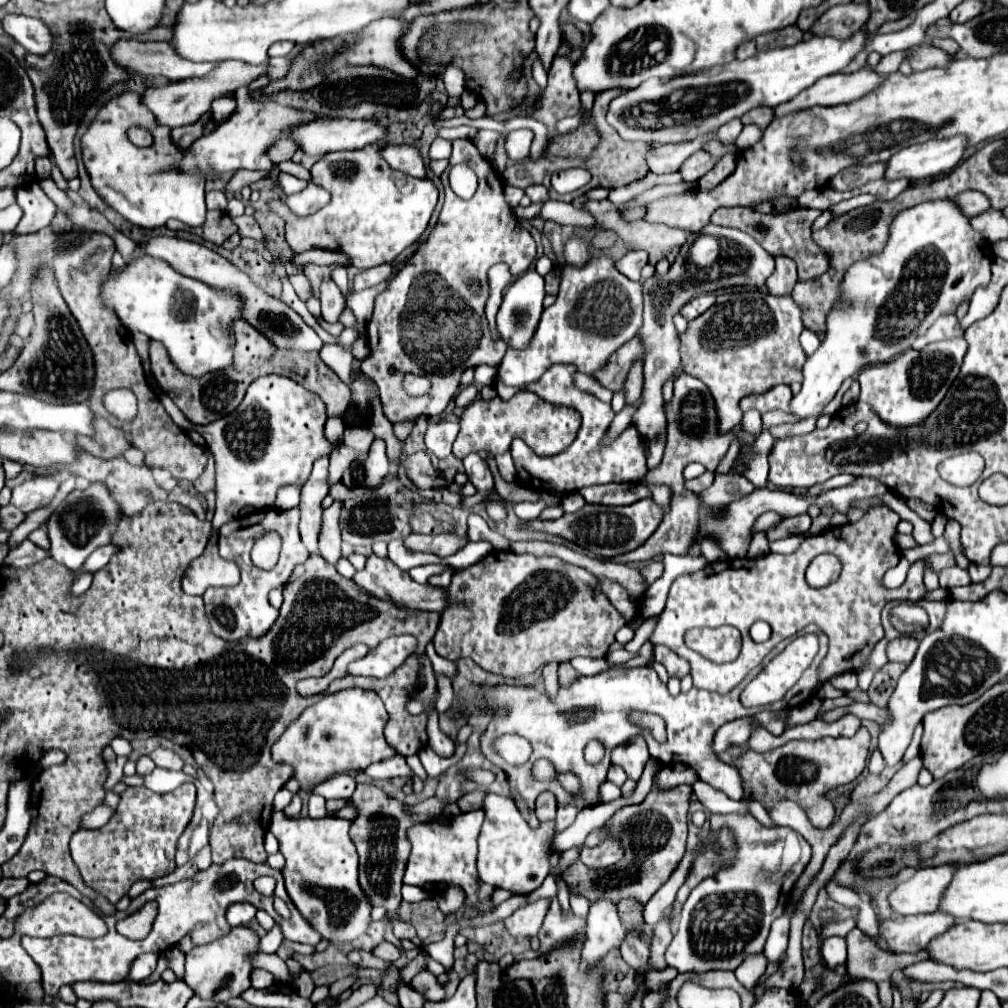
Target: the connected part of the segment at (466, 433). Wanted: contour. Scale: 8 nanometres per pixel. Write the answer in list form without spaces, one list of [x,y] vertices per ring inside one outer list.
[[[519,390],[511,400],[501,400],[499,396],[495,396],[491,400],[479,398],[471,402],[459,416],[459,426],[461,430],[453,442],[453,456],[459,460],[481,450],[493,456],[509,452],[515,436],[523,438],[525,444],[539,456],[553,456],[565,450],[575,440],[581,426],[581,414],[577,414],[575,408],[549,404],[529,390]]]

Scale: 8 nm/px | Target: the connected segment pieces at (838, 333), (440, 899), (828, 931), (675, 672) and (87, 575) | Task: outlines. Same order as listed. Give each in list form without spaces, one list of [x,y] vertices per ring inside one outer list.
[[[951,200],[923,202],[899,212],[889,228],[889,240],[885,242],[883,250],[875,252],[875,256],[859,260],[845,272],[839,284],[839,302],[827,316],[823,340],[803,366],[805,380],[801,392],[791,400],[793,414],[801,418],[821,414],[821,410],[833,400],[845,378],[857,376],[861,368],[867,368],[869,364],[883,364],[885,360],[891,360],[893,356],[905,352],[909,342],[905,338],[923,336],[939,316],[955,314],[961,302],[971,300],[973,292],[989,282],[991,262],[991,242],[969,226],[967,216],[963,216]]]
[[[454,886],[448,887],[443,892],[438,893],[434,898],[438,903],[439,910],[441,910],[445,916],[457,912],[457,910],[463,906],[463,900],[465,900],[463,892]]]
[[[849,917],[845,920],[822,925],[820,933],[821,941],[819,947],[821,947],[821,944],[823,943],[825,938],[831,936],[846,937],[846,935],[855,927],[856,927],[855,917]]]
[[[655,646],[655,662],[663,664],[669,672],[669,676],[675,676],[675,678],[683,678],[689,674],[689,664],[679,658],[673,650],[665,648],[665,646]]]
[[[83,572],[83,574],[73,582],[73,586],[71,586],[71,594],[73,594],[73,596],[83,594],[83,592],[91,586],[91,580],[93,580],[93,574],[91,574],[91,572]]]

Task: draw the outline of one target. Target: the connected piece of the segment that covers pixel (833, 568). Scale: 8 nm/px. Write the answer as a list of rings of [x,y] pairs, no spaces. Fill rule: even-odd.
[[[821,554],[821,556],[813,558],[813,562],[809,564],[807,582],[813,588],[821,588],[821,586],[827,586],[827,584],[835,582],[839,574],[841,574],[839,558],[833,556],[833,554]]]

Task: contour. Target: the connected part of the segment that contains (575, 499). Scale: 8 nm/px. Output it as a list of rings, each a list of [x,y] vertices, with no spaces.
[[[579,492],[565,494],[565,498],[563,498],[563,510],[565,510],[565,512],[577,512],[577,510],[581,510],[585,504],[587,504],[587,502],[585,502],[585,498],[583,498]]]

